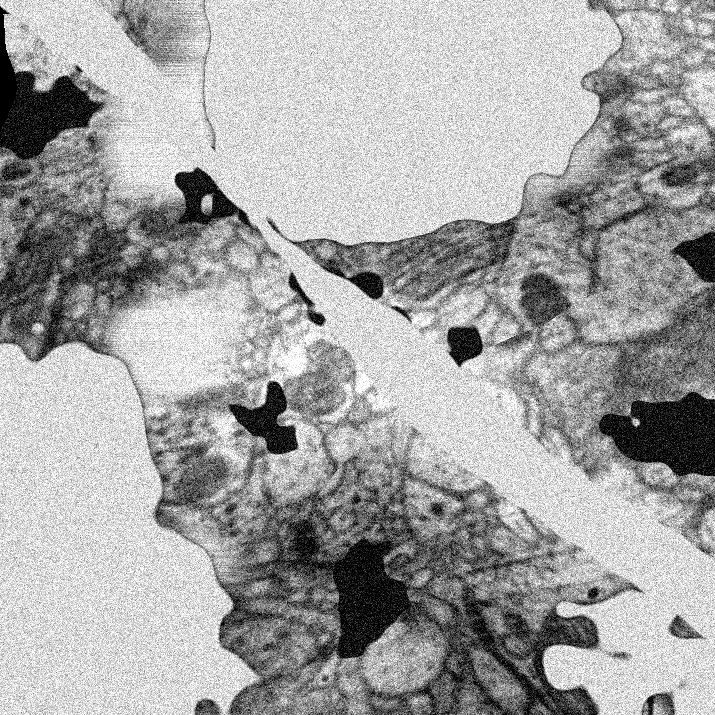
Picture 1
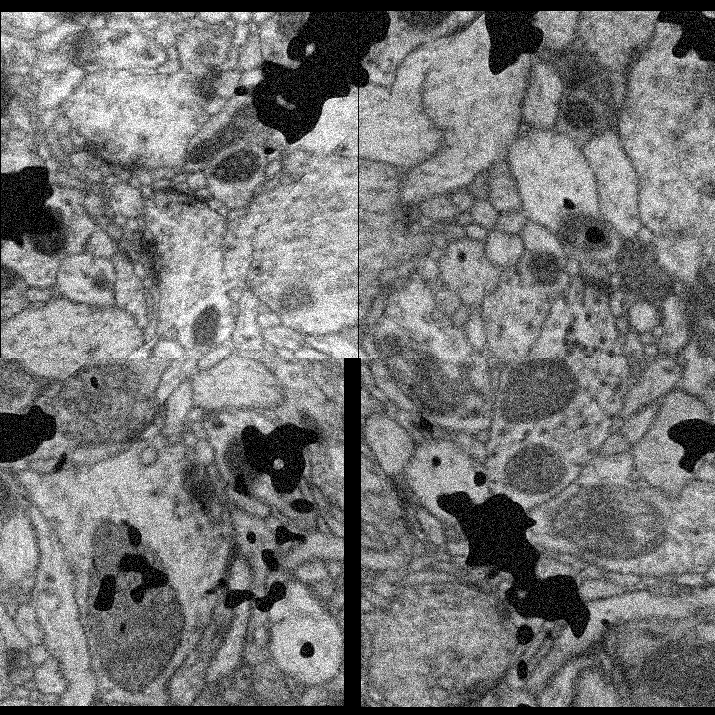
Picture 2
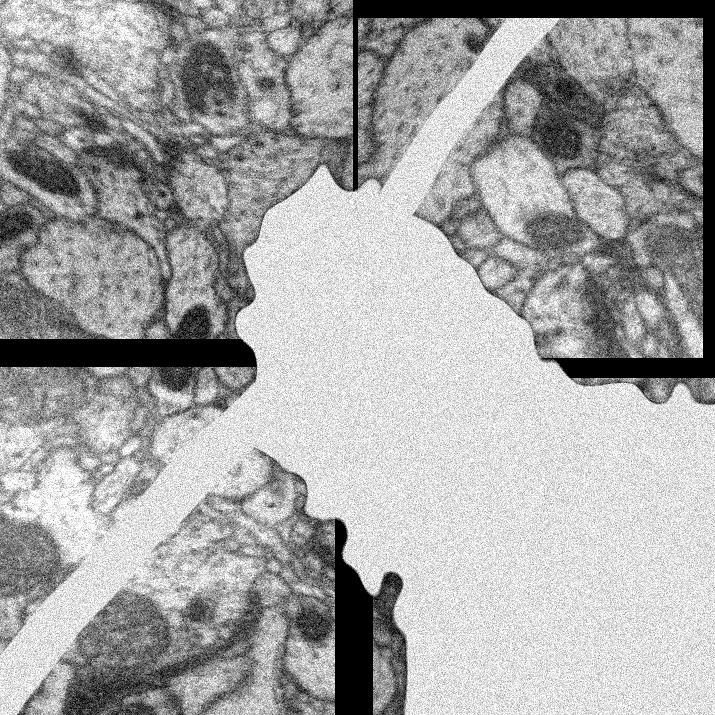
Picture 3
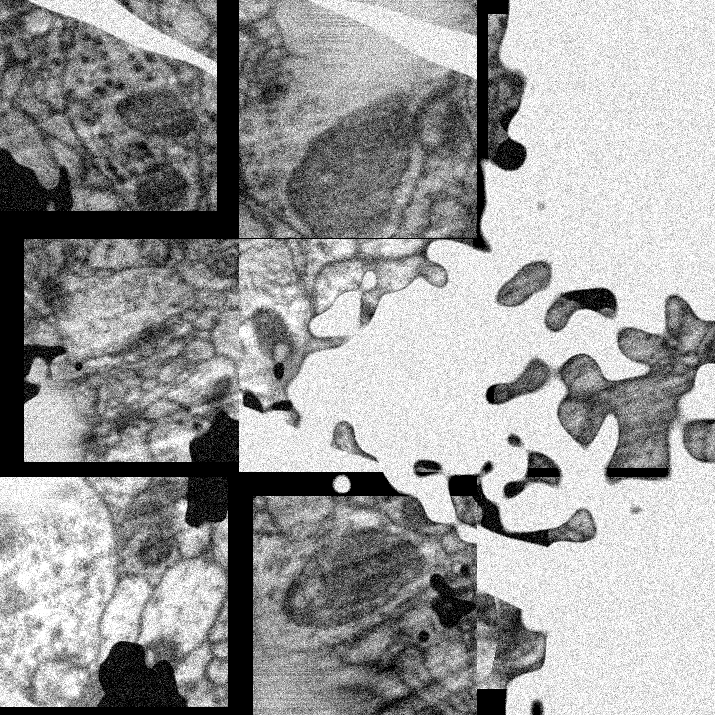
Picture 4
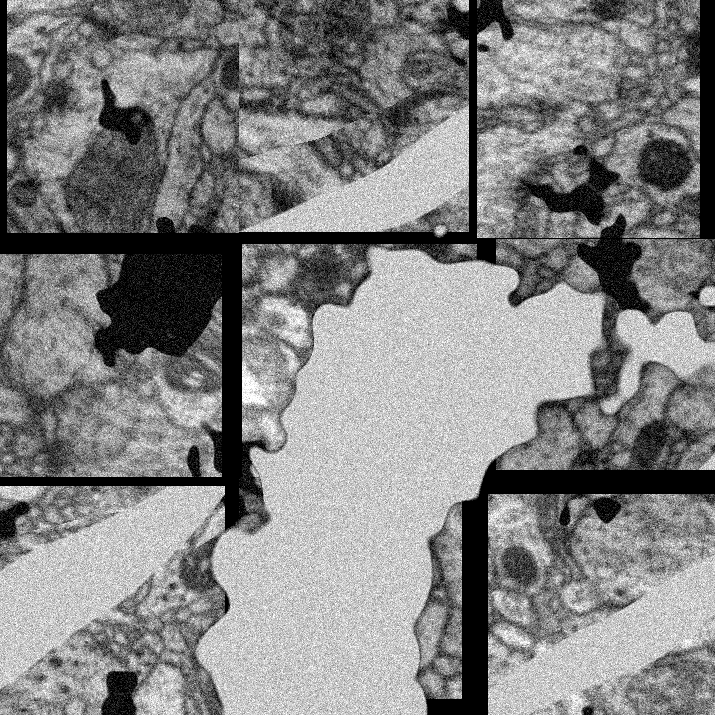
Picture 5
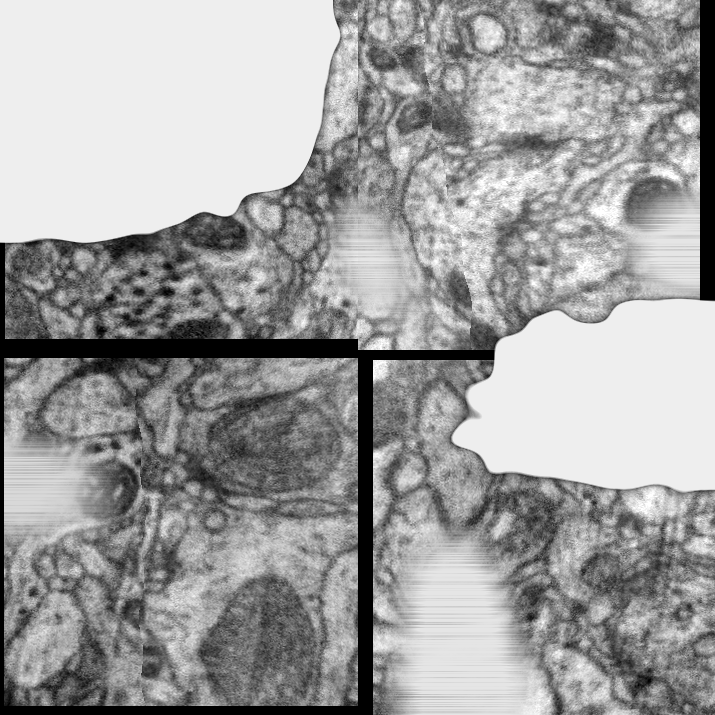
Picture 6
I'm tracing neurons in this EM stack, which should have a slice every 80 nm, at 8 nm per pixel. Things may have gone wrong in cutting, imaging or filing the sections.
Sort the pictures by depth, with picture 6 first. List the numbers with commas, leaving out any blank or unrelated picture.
6, 5, 2, 4, 1, 3

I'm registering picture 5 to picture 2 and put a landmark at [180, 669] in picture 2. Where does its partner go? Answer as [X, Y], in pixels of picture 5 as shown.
[62, 226]

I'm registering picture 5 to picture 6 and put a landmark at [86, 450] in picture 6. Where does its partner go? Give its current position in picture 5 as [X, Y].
[701, 445]

